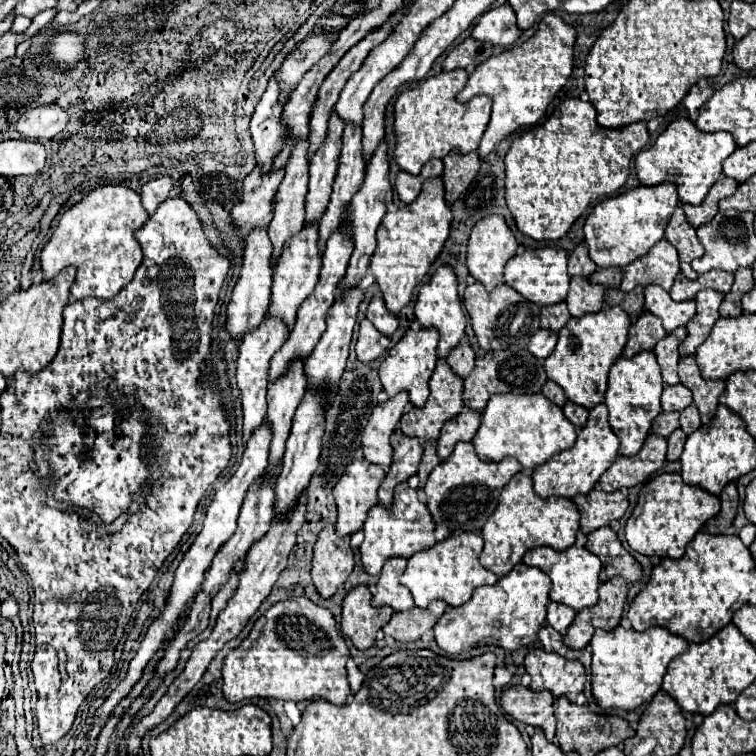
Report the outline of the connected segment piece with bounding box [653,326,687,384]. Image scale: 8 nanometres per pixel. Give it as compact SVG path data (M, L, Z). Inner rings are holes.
M681 326L679 330L673 330L667 338L663 338L661 342L657 342L655 346L655 356L657 362L661 366L661 376L665 384L679 384L679 376L677 376L677 364L679 364L679 344L685 340L687 330Z

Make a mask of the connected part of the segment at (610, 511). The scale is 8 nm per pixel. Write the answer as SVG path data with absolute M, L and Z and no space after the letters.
M599 488L589 494L579 494L573 498L577 510L581 512L581 532L589 534L597 528L609 526L611 520L621 520L627 510L627 498L621 492L603 492Z

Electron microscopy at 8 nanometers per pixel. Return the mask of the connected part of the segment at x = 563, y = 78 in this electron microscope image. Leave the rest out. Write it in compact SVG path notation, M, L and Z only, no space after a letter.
M545 14L537 32L527 42L491 56L473 70L457 98L459 102L467 102L477 94L485 94L493 100L493 114L479 144L479 156L487 156L511 132L533 126L545 116L547 106L571 76L575 38L577 32L573 26L555 14Z

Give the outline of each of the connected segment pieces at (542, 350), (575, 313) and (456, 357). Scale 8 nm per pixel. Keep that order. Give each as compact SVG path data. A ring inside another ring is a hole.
M537 330L531 336L529 352L535 358L543 358L545 360L555 350L555 344L557 344L557 334L551 334L551 330Z
M571 278L571 288L567 296L567 308L573 318L581 318L583 314L593 314L599 312L605 302L603 302L605 288L589 284L587 278Z
M463 340L449 356L447 356L447 364L451 366L453 374L457 374L459 378L467 378L471 374L471 370L475 368L475 352L473 348L467 344L467 340Z

